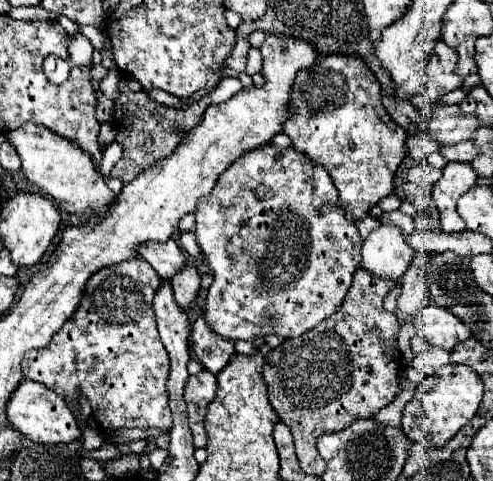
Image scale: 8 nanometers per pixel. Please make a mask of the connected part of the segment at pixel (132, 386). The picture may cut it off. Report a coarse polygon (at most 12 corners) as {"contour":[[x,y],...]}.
{"contour":[[136,256],[104,266],[24,378],[102,428],[164,428],[168,352]]}

